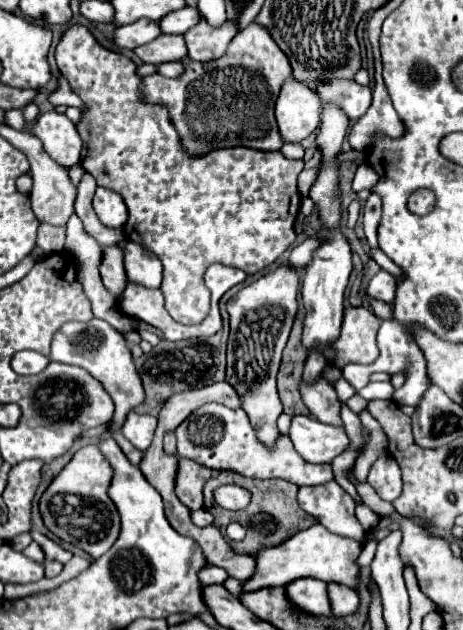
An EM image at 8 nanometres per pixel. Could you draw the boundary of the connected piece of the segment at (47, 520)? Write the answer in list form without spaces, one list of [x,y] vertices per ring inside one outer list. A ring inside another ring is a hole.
[[[88,444],[72,456],[72,460],[50,482],[50,486],[40,498],[40,516],[44,520],[44,526],[64,542],[82,548],[92,558],[100,558],[104,552],[108,552],[120,532],[120,518],[116,506],[106,494],[110,478],[112,468],[108,460],[102,456],[98,446]]]

